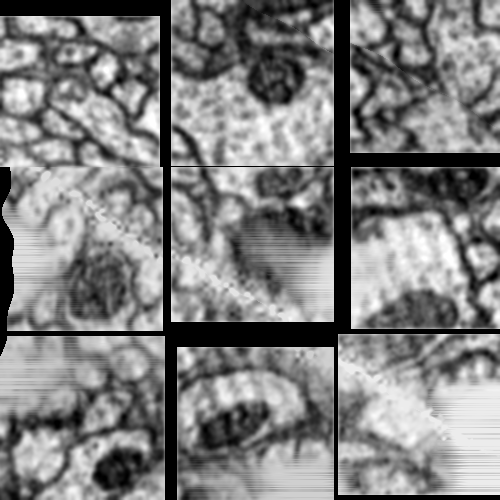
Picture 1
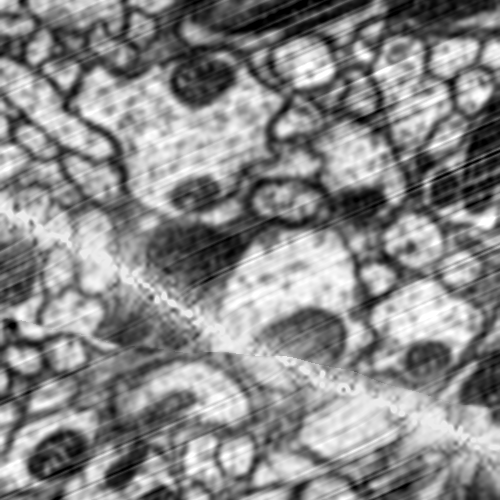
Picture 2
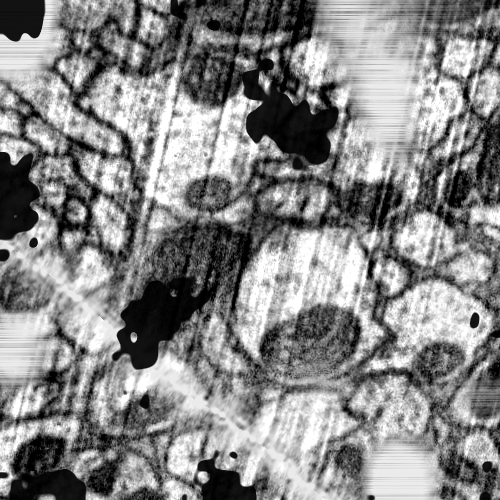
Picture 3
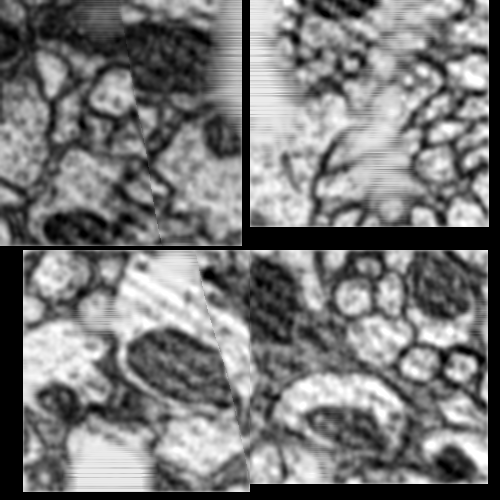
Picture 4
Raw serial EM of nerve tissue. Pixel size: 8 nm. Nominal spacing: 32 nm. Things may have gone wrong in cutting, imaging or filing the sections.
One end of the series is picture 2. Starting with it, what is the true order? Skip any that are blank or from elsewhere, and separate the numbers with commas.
2, 3, 1, 4

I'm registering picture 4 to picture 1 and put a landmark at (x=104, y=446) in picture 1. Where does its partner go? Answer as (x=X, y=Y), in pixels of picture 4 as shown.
(x=461, y=439)

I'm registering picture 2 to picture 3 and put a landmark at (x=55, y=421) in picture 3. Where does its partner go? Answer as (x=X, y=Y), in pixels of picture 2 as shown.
(x=70, y=420)

